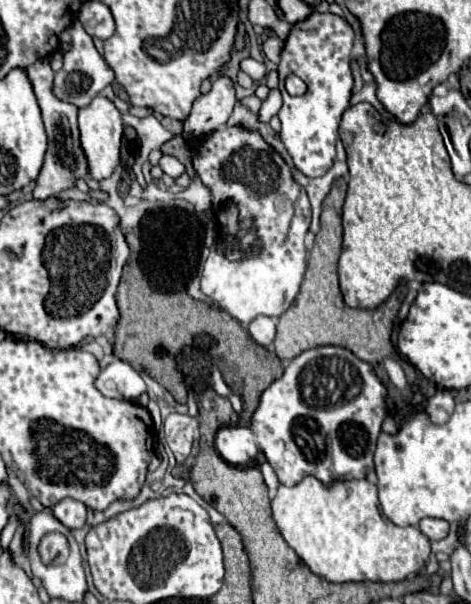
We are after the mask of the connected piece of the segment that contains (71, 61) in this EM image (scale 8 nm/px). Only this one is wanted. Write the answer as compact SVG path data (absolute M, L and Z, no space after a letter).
M75 19L73 25L69 27L69 33L73 37L73 45L71 49L65 53L65 61L63 61L63 69L55 73L55 81L53 81L53 95L57 95L57 99L75 105L77 109L87 107L91 103L91 99L107 85L113 83L115 75L113 71L107 67L105 59L97 53L97 49L93 47L93 39L85 33L83 25Z

